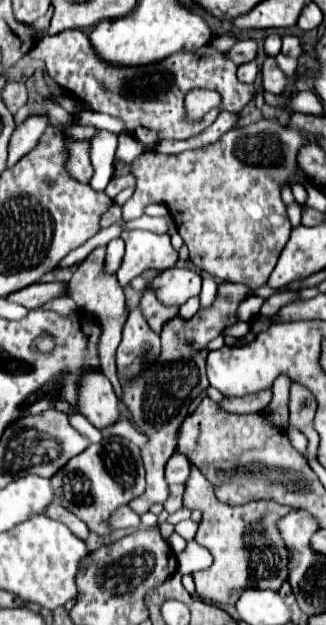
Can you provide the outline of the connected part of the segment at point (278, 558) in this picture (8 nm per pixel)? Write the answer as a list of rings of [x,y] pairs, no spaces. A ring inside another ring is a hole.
[[[192,467],[190,479],[186,481],[184,507],[202,511],[202,523],[196,533],[196,543],[206,545],[206,549],[214,557],[210,569],[192,575],[196,593],[202,599],[212,601],[214,605],[230,607],[240,599],[244,589],[258,587],[278,591],[282,583],[288,581],[288,549],[284,539],[280,537],[276,523],[286,513],[290,513],[292,507],[274,501],[252,501],[240,507],[230,507],[216,499],[214,489],[196,467]]]

